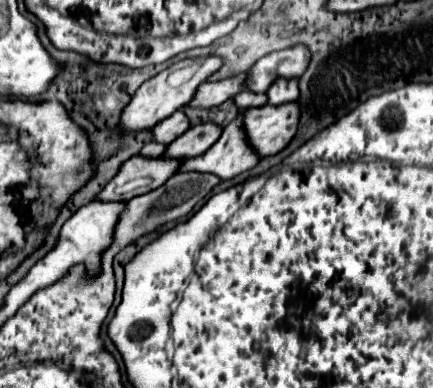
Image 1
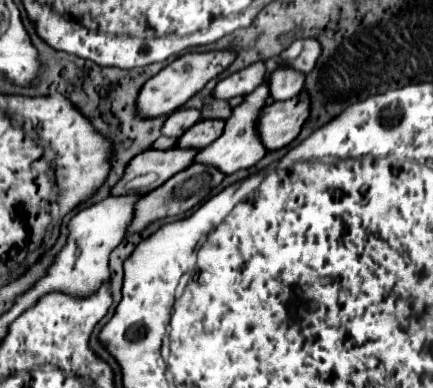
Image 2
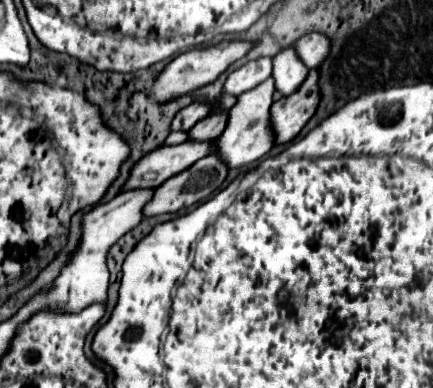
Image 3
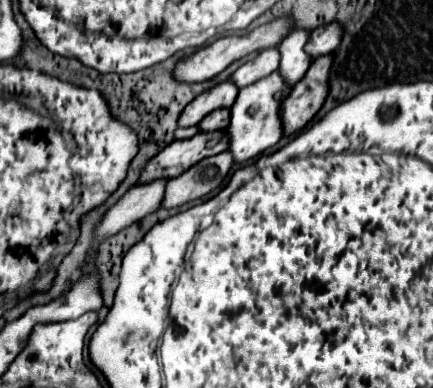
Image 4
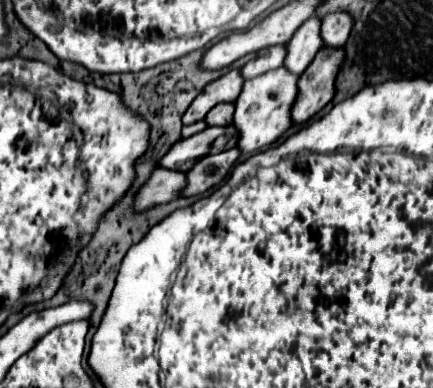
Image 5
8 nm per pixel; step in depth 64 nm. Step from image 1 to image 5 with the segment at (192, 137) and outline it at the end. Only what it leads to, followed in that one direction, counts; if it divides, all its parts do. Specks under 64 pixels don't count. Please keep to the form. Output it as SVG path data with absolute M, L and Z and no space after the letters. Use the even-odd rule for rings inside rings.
M218 104L208 112L204 122L208 126L230 126L232 114L234 114L234 104Z

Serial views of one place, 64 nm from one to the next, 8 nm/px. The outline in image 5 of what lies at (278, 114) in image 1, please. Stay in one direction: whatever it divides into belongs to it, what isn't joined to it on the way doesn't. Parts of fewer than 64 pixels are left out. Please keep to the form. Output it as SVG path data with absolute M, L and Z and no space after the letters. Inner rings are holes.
M342 48L318 50L312 64L298 78L298 96L292 104L292 124L302 124L320 112L334 96L334 78L342 64Z

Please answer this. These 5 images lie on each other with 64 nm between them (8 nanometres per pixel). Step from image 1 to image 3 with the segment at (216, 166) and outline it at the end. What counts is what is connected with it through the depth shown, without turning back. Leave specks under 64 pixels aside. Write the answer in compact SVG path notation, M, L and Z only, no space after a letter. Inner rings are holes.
M268 78L258 88L252 88L250 92L244 92L238 96L238 102L228 112L228 126L222 132L222 136L214 142L216 144L216 156L224 160L228 168L242 168L256 160L260 160L272 146L272 130L270 130L270 106L274 100L274 80Z

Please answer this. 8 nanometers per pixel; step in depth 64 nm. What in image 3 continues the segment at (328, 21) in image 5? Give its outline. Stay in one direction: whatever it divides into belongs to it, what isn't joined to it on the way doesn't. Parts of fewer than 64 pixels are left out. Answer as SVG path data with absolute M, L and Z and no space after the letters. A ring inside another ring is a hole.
M312 32L312 34L306 34L300 40L296 40L292 48L296 50L296 56L306 64L306 68L314 70L320 66L320 62L328 54L328 44L330 44L330 40L324 34Z

